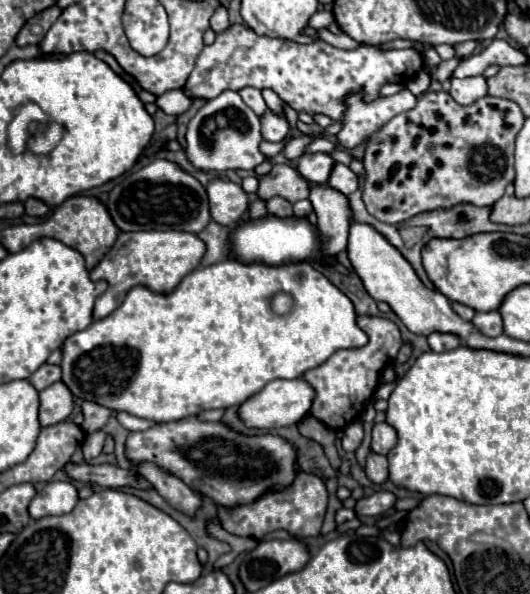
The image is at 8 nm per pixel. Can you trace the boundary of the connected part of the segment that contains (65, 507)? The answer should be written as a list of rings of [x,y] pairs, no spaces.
[[[50,481],[30,503],[30,517],[70,513],[78,503],[78,491],[70,481]]]

